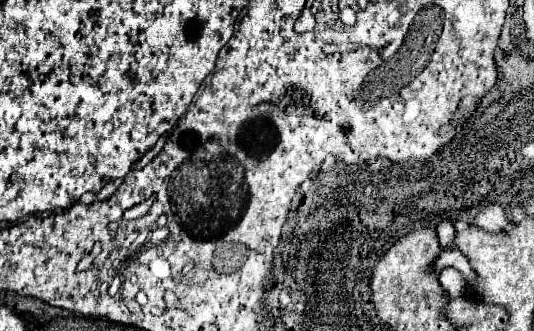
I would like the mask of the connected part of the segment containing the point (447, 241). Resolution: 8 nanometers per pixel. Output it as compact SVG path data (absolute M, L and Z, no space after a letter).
M447 220L439 222L439 232L437 232L437 236L439 236L441 248L451 250L451 248L453 248L453 240L455 240L455 226L449 224Z

